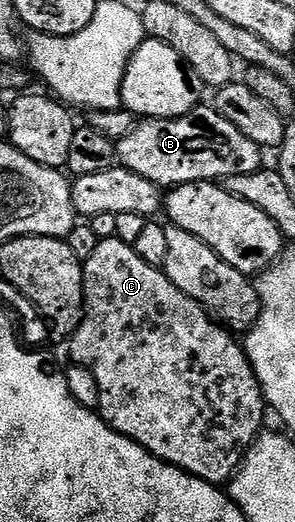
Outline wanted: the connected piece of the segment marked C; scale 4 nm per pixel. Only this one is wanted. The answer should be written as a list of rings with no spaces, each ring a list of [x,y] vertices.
[[[118,238],[114,240],[101,240],[97,250],[89,254],[89,258],[83,261],[83,322],[73,334],[75,348],[79,351],[78,363],[82,367],[91,369],[97,378],[97,384],[101,390],[98,413],[106,420],[107,425],[120,432],[122,436],[128,436],[136,440],[141,447],[149,450],[159,460],[172,464],[178,468],[184,468],[189,474],[201,478],[205,482],[216,486],[223,486],[234,476],[235,471],[243,465],[247,457],[247,451],[255,445],[255,439],[264,431],[263,411],[268,411],[269,405],[265,399],[263,385],[248,356],[248,350],[231,332],[230,327],[224,326],[218,319],[213,318],[203,305],[198,304],[189,294],[177,290],[173,282],[167,277],[163,268],[154,268],[141,254],[137,254],[134,246],[125,243]]]

